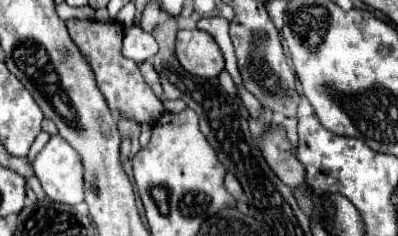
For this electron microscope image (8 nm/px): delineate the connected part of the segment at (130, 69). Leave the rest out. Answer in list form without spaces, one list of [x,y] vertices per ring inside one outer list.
[[[67,20],[67,30],[69,30],[69,36],[73,38],[73,42],[77,42],[77,48],[83,52],[87,64],[91,66],[97,88],[105,96],[111,110],[119,110],[139,122],[145,120],[145,124],[157,122],[161,118],[163,102],[145,84],[145,80],[139,74],[139,66],[133,60],[121,56],[121,40],[123,40],[121,24],[117,24],[117,22],[101,24],[97,20],[89,20],[89,22]]]

